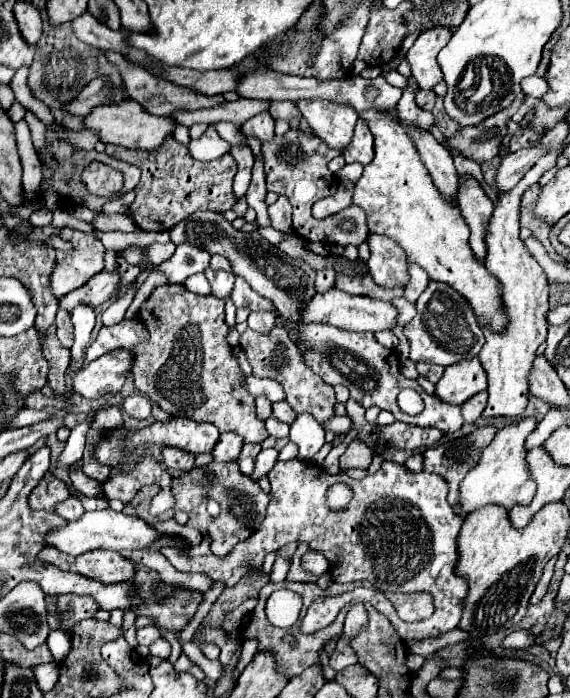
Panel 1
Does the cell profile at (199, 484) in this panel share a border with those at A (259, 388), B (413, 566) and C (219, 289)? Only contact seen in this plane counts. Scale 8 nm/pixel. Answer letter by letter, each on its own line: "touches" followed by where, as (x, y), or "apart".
A: apart
B: touches (240, 540)
C: apart

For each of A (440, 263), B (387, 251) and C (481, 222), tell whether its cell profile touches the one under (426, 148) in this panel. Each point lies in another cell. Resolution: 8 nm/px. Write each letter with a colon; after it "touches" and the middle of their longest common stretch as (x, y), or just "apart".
A: touches (425, 165)
B: apart
C: touches (458, 187)

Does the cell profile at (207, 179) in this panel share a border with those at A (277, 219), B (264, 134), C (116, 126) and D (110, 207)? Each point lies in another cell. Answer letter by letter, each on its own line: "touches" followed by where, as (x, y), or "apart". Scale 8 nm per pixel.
A: apart
B: apart
C: touches (137, 149)
D: touches (131, 203)

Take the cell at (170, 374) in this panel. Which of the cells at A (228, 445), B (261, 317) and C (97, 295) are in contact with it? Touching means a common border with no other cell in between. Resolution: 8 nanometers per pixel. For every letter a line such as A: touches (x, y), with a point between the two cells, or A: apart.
A: touches (236, 433)
B: apart
C: apart

